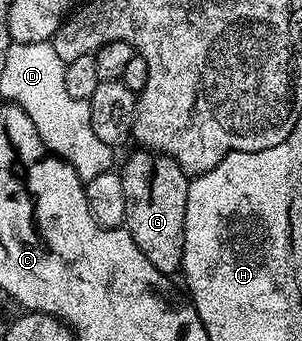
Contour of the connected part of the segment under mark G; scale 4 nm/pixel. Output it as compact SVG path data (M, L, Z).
M143 147L135 150L124 161L124 169L119 170L122 179L122 191L126 191L126 215L124 216L123 228L128 230L128 234L138 243L138 251L158 267L158 271L165 275L179 274L180 264L184 254L184 224L186 223L186 199L188 198L188 182L190 180L187 173L182 171L182 167L172 157L167 157L164 153L153 153L151 149Z

